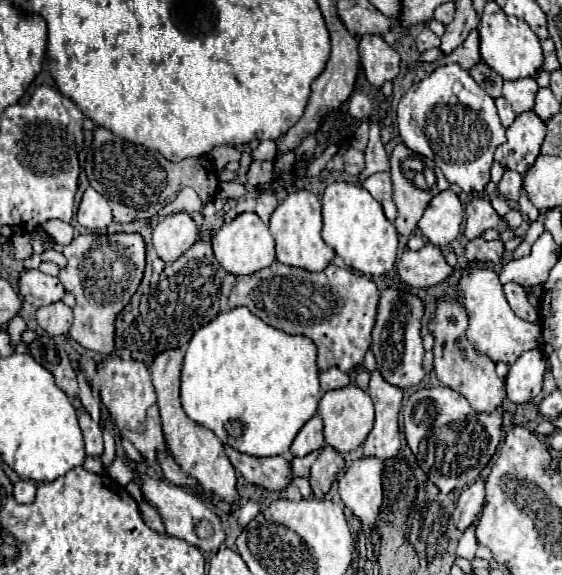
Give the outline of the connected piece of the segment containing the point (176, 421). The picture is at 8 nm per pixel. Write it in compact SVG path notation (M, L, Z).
M167 349L167 351L157 353L157 357L153 357L153 361L149 365L151 375L153 375L155 393L157 393L157 403L161 409L161 421L163 421L163 433L167 439L167 447L169 447L173 459L179 463L179 467L201 483L203 493L197 493L199 497L205 499L205 493L211 491L229 503L239 501L241 497L237 493L235 469L223 451L223 443L217 439L215 433L209 433L209 429L205 429L203 425L189 421L187 413L183 411L181 397L179 397L179 385L181 385L179 375L181 375L181 367L183 367L183 357L185 357L183 349Z

